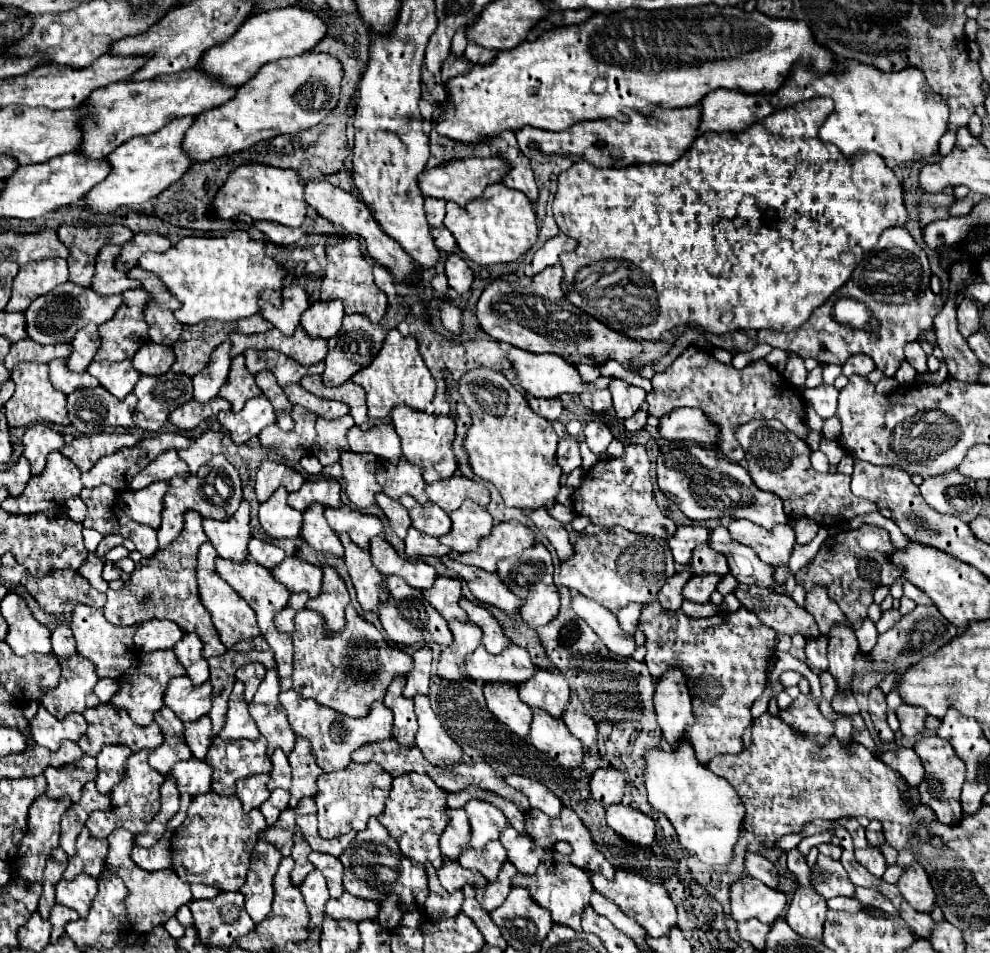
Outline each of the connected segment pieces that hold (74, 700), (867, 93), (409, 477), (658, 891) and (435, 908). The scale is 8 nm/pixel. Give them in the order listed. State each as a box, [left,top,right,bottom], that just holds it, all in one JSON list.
[[41,655,99,719],[771,59,949,165],[377,459,427,503],[591,869,677,937],[423,863,463,919]]

